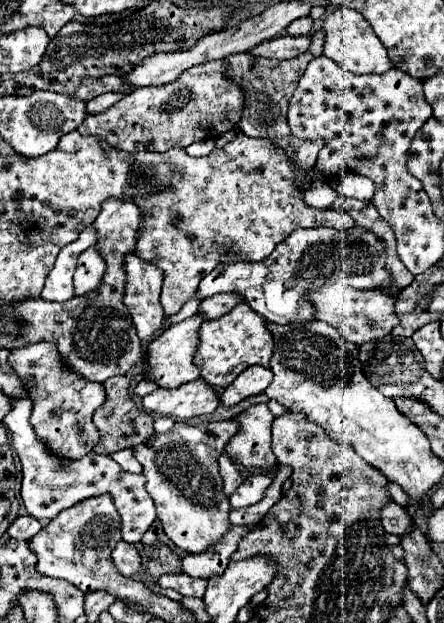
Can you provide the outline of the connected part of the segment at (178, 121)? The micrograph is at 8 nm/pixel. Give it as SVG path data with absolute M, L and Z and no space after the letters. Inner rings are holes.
M208 61L200 67L192 67L184 71L176 81L160 85L160 87L140 87L132 93L126 93L124 99L114 103L110 109L98 115L88 115L84 123L78 127L80 135L96 135L104 139L112 147L120 147L122 151L166 151L172 147L188 147L194 141L218 137L226 131L236 131L240 123L240 115L244 113L244 91L240 85L236 85L232 79L228 79L226 73L228 63L222 61Z

